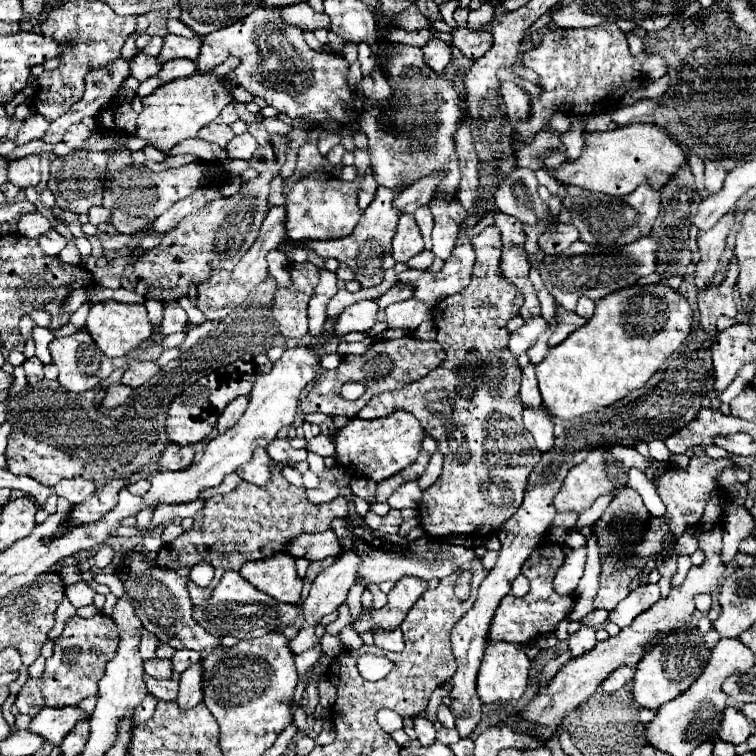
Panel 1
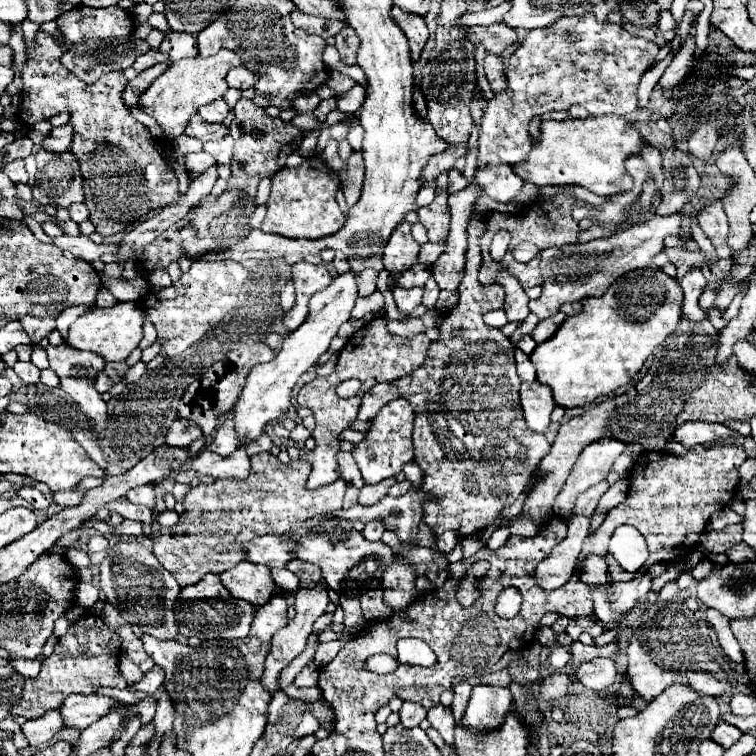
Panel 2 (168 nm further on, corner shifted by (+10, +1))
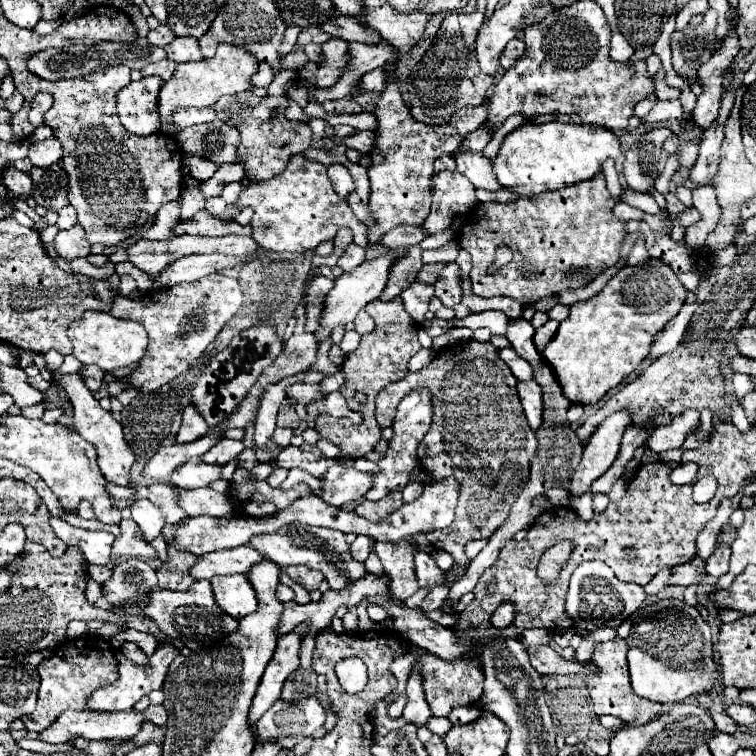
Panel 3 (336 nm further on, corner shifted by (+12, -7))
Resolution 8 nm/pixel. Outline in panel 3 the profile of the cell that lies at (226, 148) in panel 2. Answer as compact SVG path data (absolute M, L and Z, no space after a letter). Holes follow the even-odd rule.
M186 155L184 157L184 163L190 167L190 175L194 179L198 179L198 181L212 177L216 173L216 169L220 167L218 163L212 163L208 159L200 159L198 155Z

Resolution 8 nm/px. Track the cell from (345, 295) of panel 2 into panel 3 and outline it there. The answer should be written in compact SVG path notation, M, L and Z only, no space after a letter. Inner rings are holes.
M396 249L396 251L390 251L388 255L384 257L378 257L374 261L364 261L362 265L358 265L354 271L348 271L348 273L342 273L336 281L334 281L334 287L332 291L328 293L326 301L324 301L324 307L322 307L322 315L320 315L320 327L318 331L314 331L314 337L318 341L318 345L330 337L332 329L338 327L338 325L346 325L346 323L352 323L356 313L368 305L368 301L374 301L384 285L386 285L386 279L388 279L388 269L390 269L390 263L394 263L406 249Z

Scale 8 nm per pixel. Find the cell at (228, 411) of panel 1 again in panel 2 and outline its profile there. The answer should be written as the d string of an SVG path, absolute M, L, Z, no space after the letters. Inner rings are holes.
M228 419L214 433L208 449L214 451L214 453L220 453L220 455L230 455L236 447L238 447L238 437L234 435L234 423L232 423L232 419Z

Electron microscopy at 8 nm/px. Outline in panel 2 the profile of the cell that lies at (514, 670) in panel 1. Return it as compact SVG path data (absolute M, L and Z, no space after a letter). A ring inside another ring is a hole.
M474 687L462 717L462 727L474 733L490 733L500 729L512 709L508 687Z

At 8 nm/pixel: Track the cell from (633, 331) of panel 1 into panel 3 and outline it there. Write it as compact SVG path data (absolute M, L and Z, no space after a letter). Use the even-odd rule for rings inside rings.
M652 259L648 265L622 267L606 287L588 301L578 301L570 307L570 315L560 323L554 339L544 347L542 355L554 369L556 381L562 387L564 397L570 403L594 405L598 403L610 389L618 387L636 367L646 359L652 349L654 337L666 327L670 319L674 319L686 299L686 289L674 275L674 271L662 263L660 259Z

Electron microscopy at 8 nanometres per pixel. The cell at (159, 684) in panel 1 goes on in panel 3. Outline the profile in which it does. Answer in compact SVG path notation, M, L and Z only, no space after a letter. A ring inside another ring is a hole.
M148 721L148 723L144 723L140 729L142 729L142 731L130 739L134 745L144 745L144 743L148 743L148 741L154 741L154 743L162 745L162 741L164 741L164 727L156 727L156 725L152 725L152 723Z

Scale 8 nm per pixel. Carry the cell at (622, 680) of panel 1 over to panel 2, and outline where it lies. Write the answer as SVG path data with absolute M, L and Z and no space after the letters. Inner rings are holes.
M592 659L590 663L580 663L576 669L580 683L594 691L610 691L618 679L616 663L612 659Z

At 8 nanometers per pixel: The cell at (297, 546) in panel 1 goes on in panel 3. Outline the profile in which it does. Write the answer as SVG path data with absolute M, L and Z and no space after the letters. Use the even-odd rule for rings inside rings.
M240 545L224 551L212 551L204 555L190 573L196 579L212 579L214 575L232 575L232 573L248 573L256 563L262 561L262 555L250 545Z

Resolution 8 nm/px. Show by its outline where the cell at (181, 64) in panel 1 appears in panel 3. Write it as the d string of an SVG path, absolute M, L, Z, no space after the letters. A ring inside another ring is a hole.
M142 77L126 85L116 97L116 109L122 125L134 135L152 135L160 121L156 115L156 95L162 87L160 77Z

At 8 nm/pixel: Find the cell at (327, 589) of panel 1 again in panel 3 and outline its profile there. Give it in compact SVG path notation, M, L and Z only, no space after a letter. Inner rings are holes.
M300 623L294 631L278 637L278 645L276 651L262 675L260 687L252 699L252 707L250 707L250 723L254 725L256 719L260 719L260 715L264 711L268 711L268 707L280 699L280 691L284 681L288 679L288 675L292 671L298 669L298 653L300 653L300 643L304 639L308 631L308 623Z

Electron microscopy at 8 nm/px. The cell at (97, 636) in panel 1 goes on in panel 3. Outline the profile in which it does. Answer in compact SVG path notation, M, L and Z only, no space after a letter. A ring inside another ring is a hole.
M82 635L74 641L64 641L56 647L50 659L42 659L38 665L40 675L40 689L38 689L38 705L34 713L24 715L22 721L28 731L44 731L50 727L60 713L66 709L84 709L86 699L100 687L112 685L118 679L118 659L110 645L110 641L98 635Z

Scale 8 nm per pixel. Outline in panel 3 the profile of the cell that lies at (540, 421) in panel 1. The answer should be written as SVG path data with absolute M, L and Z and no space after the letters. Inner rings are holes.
M532 379L528 383L518 383L518 395L526 413L526 419L532 427L532 431L536 431L542 425L542 391L540 385Z

